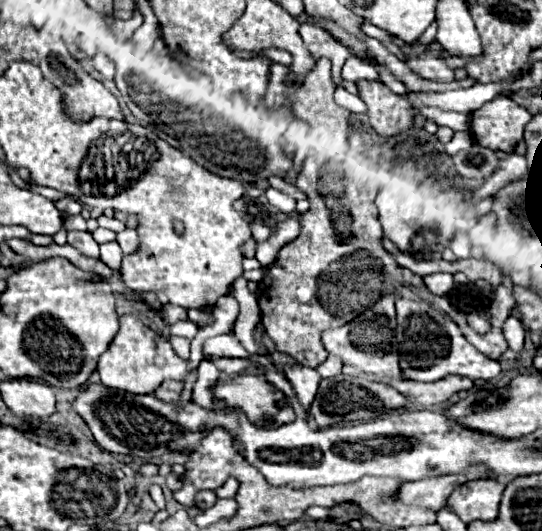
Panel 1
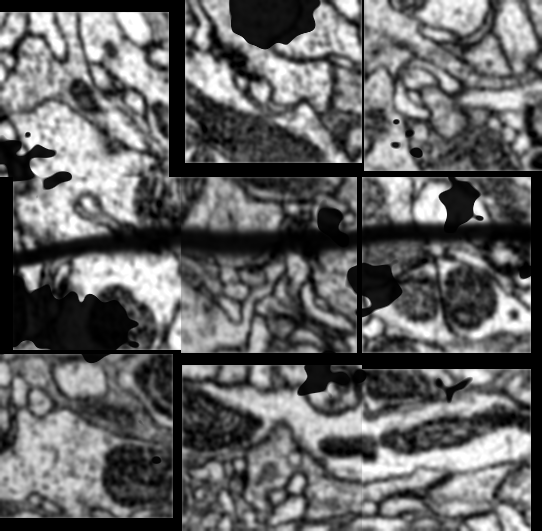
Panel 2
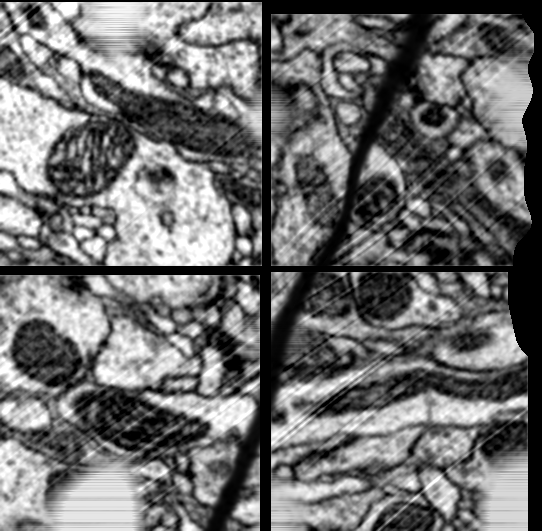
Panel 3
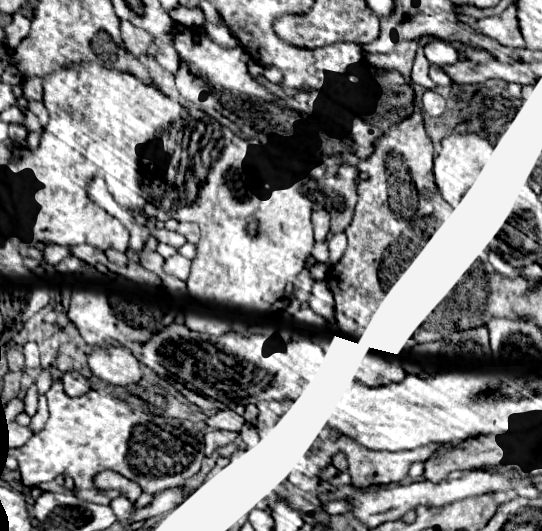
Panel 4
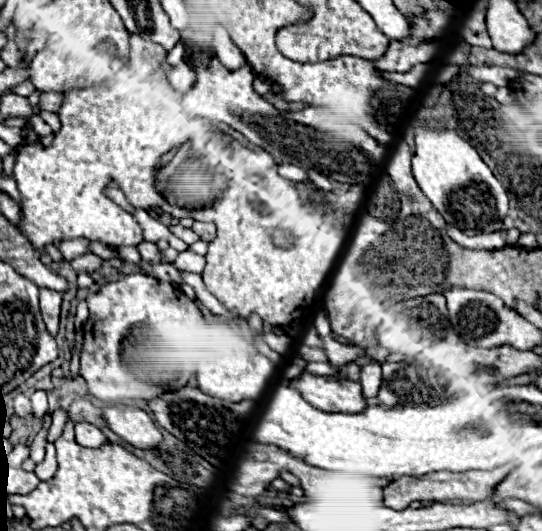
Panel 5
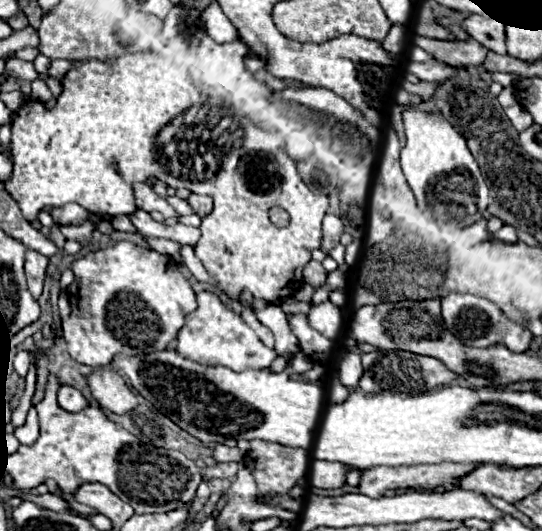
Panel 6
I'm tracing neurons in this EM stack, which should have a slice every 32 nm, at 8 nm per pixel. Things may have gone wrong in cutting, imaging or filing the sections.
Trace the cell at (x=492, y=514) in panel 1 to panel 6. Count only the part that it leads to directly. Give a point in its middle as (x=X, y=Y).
(x=510, y=484)

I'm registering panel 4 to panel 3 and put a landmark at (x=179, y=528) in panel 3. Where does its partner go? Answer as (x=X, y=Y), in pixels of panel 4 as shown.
(x=273, y=511)

